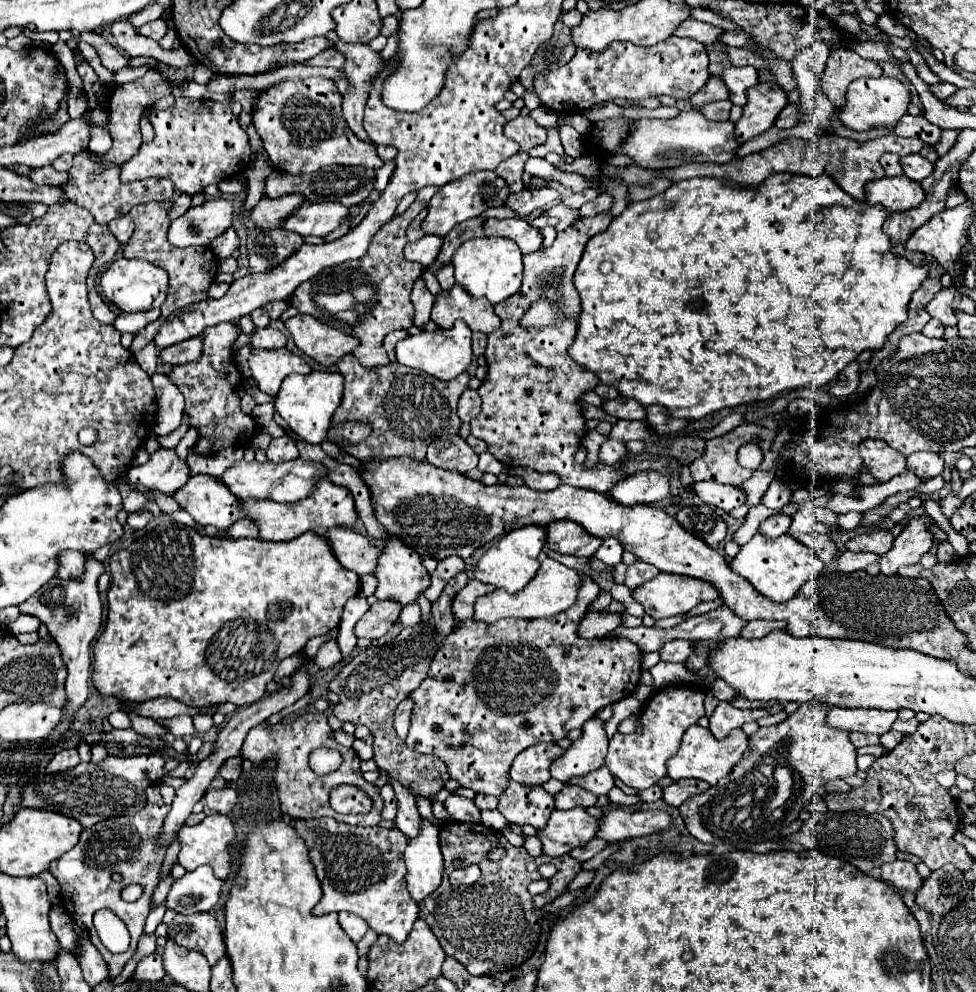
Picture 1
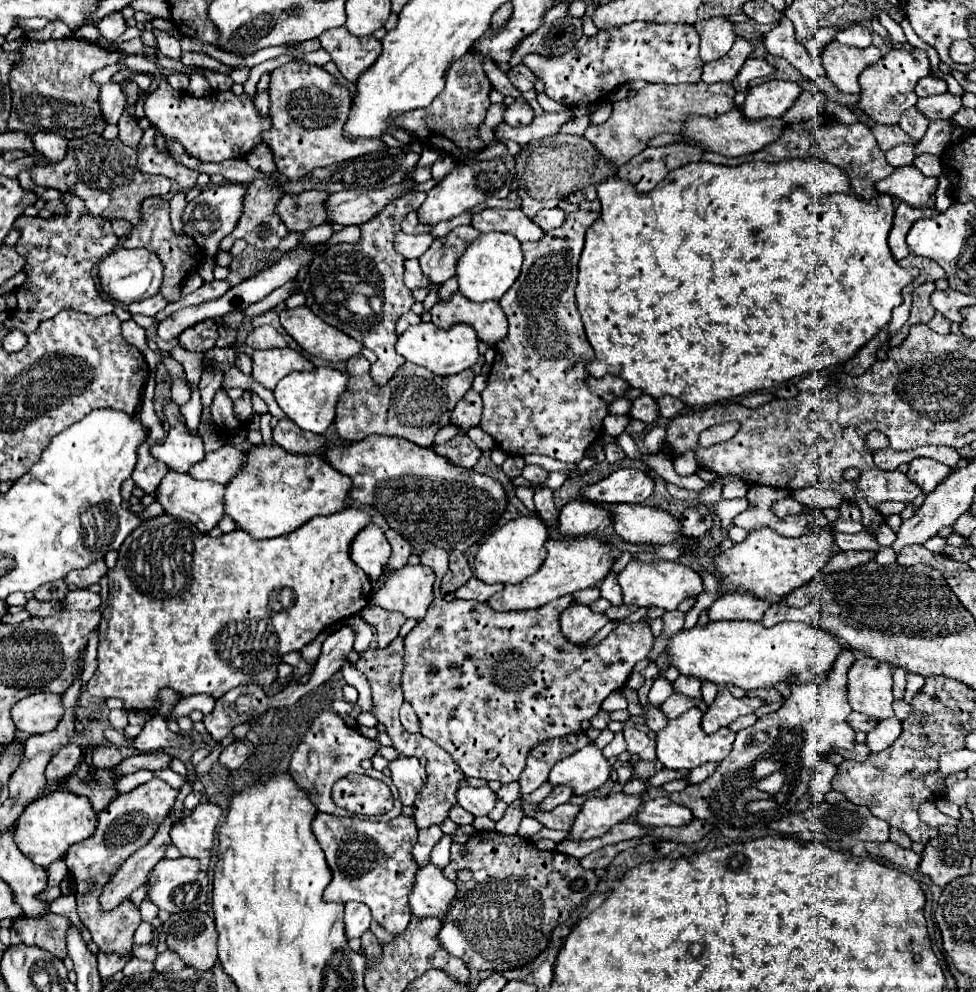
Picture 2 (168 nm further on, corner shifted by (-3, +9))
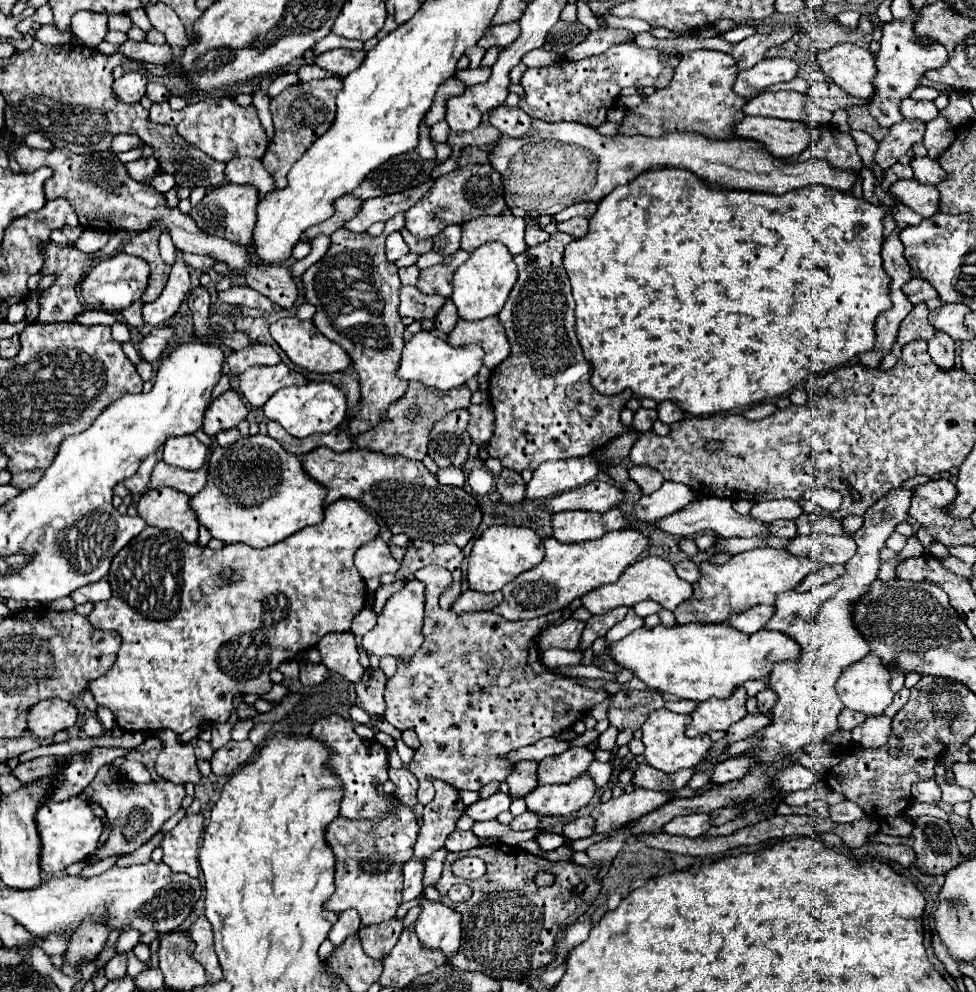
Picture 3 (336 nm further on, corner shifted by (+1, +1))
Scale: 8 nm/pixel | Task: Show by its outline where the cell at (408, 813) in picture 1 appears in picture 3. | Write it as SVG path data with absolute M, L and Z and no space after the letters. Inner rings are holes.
M411 858L407 864L403 864L403 876L405 876L403 902L415 900L423 892L423 874L425 874L425 860Z

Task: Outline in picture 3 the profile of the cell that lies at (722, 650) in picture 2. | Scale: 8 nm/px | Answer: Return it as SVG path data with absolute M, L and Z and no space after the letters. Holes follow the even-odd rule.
M727 622L673 628L659 624L655 628L639 628L639 632L615 642L611 646L611 656L623 668L633 670L649 688L703 702L711 696L729 698L743 682L769 676L773 664L779 660L799 660L799 644L783 632L759 630L755 634L745 634Z

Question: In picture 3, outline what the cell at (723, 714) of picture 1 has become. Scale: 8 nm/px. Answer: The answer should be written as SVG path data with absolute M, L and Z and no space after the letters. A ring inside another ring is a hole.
M737 688L735 694L727 700L707 700L703 704L697 704L697 708L691 712L693 722L687 726L685 734L689 738L695 738L699 734L709 734L711 730L727 730L731 724L739 722L747 714L747 692L745 688Z

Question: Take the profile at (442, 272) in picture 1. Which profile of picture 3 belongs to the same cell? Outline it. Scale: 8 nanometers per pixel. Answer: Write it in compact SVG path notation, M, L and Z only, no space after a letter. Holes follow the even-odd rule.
M447 298L447 304L443 304L443 312L439 312L439 316L433 320L433 324L441 332L451 332L451 328L455 326L455 320L457 320L455 304L451 298Z

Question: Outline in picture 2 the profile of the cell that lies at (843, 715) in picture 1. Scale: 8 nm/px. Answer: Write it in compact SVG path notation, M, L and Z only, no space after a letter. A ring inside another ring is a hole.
M859 656L847 672L847 700L855 712L875 716L877 720L893 716L893 694L891 694L891 666L869 656Z

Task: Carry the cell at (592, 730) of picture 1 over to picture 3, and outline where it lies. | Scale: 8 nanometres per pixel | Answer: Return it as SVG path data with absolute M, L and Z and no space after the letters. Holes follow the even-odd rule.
M589 772L577 776L571 784L551 784L537 786L525 796L527 808L543 816L567 816L587 806L595 794L595 782Z

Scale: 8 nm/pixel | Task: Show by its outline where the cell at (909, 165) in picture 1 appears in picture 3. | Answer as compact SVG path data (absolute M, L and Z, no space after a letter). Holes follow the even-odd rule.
M911 158L911 168L915 172L915 180L921 184L939 184L945 178L945 170L931 158Z

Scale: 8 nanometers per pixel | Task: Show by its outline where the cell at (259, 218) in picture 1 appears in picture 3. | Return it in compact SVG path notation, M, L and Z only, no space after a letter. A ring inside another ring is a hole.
M341 196L339 200L335 200L335 212L333 212L333 216L327 222L319 224L319 226L311 226L305 232L305 238L307 240L313 240L317 234L331 236L335 230L343 228L349 218L353 218L357 214L359 206L361 206L361 200L359 198L355 198L355 196Z

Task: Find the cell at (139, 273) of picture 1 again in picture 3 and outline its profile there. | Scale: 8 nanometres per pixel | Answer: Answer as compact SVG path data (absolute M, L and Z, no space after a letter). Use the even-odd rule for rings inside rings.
M119 252L115 256L99 260L91 268L91 272L85 276L81 284L81 296L89 308L97 308L105 312L121 312L123 308L141 300L147 288L147 280L149 280L149 264L143 258L135 258Z

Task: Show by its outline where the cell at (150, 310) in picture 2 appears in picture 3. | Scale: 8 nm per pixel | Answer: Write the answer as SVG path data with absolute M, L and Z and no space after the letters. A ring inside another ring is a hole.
M177 248L169 282L155 302L143 304L143 320L151 326L161 326L169 316L173 316L179 310L183 298L189 292L189 282L191 282L189 266L183 260L183 252Z

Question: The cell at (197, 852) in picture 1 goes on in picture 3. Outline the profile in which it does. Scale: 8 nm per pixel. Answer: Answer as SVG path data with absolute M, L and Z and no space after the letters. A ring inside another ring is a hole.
M187 814L171 832L165 834L163 862L175 872L185 872L191 878L199 876L199 840L205 828L203 814Z

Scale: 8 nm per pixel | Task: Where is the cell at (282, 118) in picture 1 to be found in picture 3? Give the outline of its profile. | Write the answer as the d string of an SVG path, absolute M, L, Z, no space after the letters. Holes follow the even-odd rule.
M325 78L325 80L311 80L287 86L279 96L271 98L271 116L275 126L275 136L261 158L263 166L275 178L277 188L287 186L287 172L291 166L303 156L303 152L319 138L327 128L331 128L335 120L335 96L343 88L341 78Z

